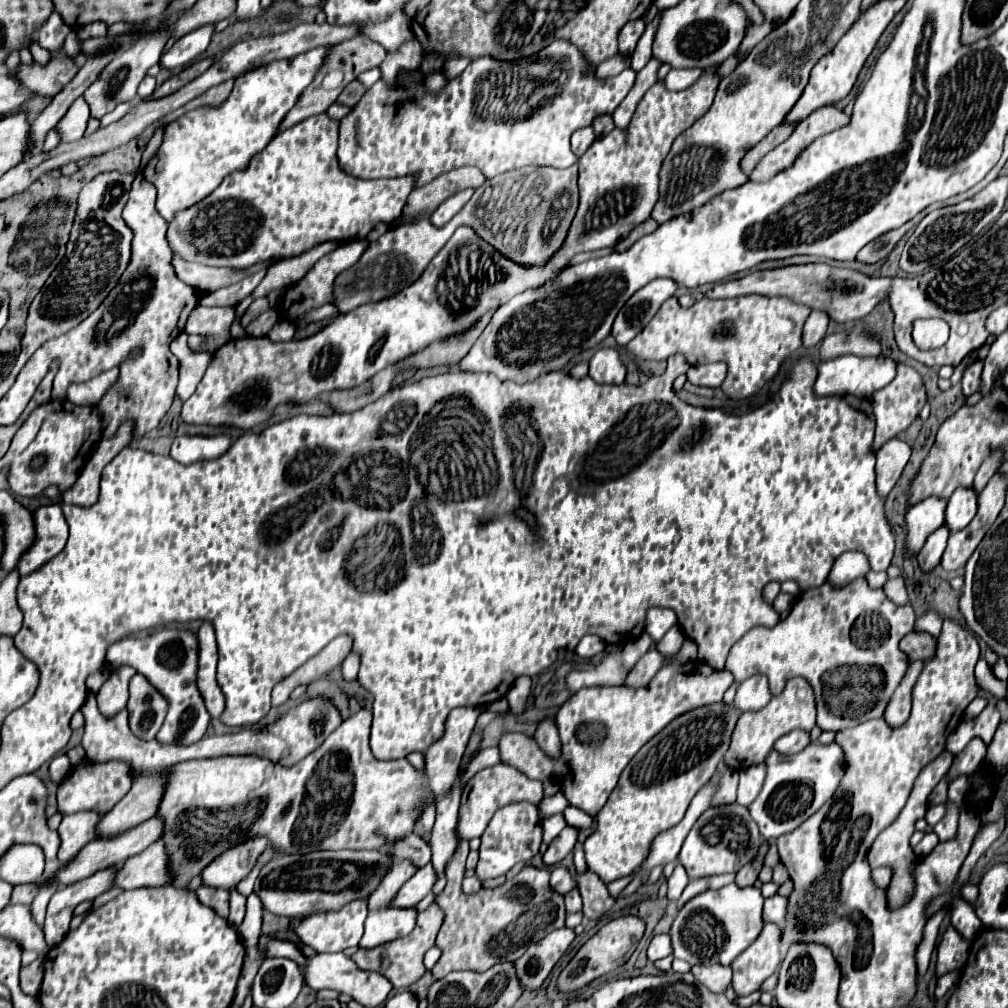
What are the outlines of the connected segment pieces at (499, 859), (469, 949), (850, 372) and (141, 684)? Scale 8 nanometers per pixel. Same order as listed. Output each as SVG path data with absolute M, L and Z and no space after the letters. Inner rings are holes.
M530 802L508 804L492 816L486 832L482 834L476 876L480 880L504 876L514 864L528 862L538 852L540 844L542 844L542 818L538 814L538 808Z
M460 840L456 854L446 868L448 884L436 896L436 904L444 912L444 922L436 938L436 946L442 950L442 956L432 968L432 976L436 980L452 970L486 970L502 960L514 960L514 956L522 956L528 946L538 942L542 936L550 934L552 930L564 928L566 922L564 896L550 888L550 868L524 866L518 876L506 880L494 890L484 888L476 894L464 894L462 880L466 872L466 856L468 842Z
M838 356L834 360L826 360L818 364L818 378L814 382L814 394L836 396L836 394L854 394L854 396L872 396L874 390L890 384L896 378L896 362L888 356L876 356L876 360L860 358L860 356Z
M134 674L130 678L130 728L136 736L156 736L164 722L168 710L166 698L142 676Z

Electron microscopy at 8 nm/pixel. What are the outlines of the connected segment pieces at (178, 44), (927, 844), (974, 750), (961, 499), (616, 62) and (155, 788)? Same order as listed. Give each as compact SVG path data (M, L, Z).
M206 24L198 30L184 34L180 40L174 42L168 54L162 56L160 60L162 68L176 68L176 66L184 66L192 62L198 54L202 54L208 48L212 34L214 34L214 24Z
M928 832L922 840L920 840L920 844L914 848L914 852L922 858L922 856L926 856L928 852L932 852L932 850L939 843L939 838L934 834L934 832Z
M972 738L970 744L954 758L948 780L952 780L958 774L974 774L974 772L978 772L978 768L984 764L984 760L986 760L986 744L984 744L984 740Z
M958 488L946 504L944 526L954 534L970 524L976 512L976 492L972 488Z
M614 56L614 60L606 60L606 64L602 64L602 68L598 68L596 78L612 78L618 72L622 72L622 68L626 68L626 56Z
M152 772L134 780L130 792L106 814L102 814L96 832L98 838L112 838L126 830L150 820L156 814L158 800L162 798L164 776Z

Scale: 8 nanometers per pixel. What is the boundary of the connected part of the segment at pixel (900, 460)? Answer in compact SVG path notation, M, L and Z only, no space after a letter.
M890 438L878 452L876 452L876 460L878 460L878 494L880 498L886 498L888 492L892 490L892 486L896 484L896 480L900 478L906 462L910 458L910 446L906 442L902 442L900 438Z

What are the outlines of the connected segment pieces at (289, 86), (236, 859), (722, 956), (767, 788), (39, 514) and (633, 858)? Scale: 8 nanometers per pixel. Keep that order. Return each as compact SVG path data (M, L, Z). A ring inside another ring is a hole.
M314 48L310 52L294 56L290 60L274 60L270 64L248 70L236 78L230 96L220 106L198 106L166 126L164 142L162 142L158 154L144 168L144 178L150 180L158 190L156 210L164 220L170 222L174 218L174 212L188 208L190 204L196 204L198 200L202 200L206 194L210 194L222 182L224 176L228 176L234 170L244 168L248 164L250 156L260 152L272 140L272 136L276 134L276 128L282 122L282 118L286 116L286 112L294 106L294 102L298 100L302 90L314 80L314 74L324 60L324 52L326 52L326 48Z
M248 840L246 844L240 844L238 848L232 848L230 852L224 852L214 864L202 872L202 884L210 888L236 888L240 880L244 880L252 868L256 866L258 858L266 850L268 840Z
M736 882L722 886L720 890L706 890L702 894L696 894L692 900L688 900L676 914L670 936L672 936L672 948L674 958L686 960L688 964L732 964L738 954L742 954L760 934L764 920L762 920L762 894L756 886L740 888Z
M812 742L792 758L786 758L772 750L766 758L766 766L768 772L764 786L758 798L748 806L750 816L754 818L760 828L760 834L766 840L776 840L778 836L792 832L814 812L818 812L834 796L846 772L844 750L836 742L828 746Z
M58 504L40 506L34 512L34 542L20 556L16 570L20 576L26 576L62 552L68 540L68 524Z
M724 702L698 706L694 710L680 714L678 718L674 718L664 730L660 730L654 736L654 740L648 740L638 750L638 754L624 768L608 802L596 814L596 820L598 820L596 830L584 842L586 864L588 864L590 872L596 872L600 876L600 880L608 884L612 880L632 874L638 868L642 858L646 858L650 840L658 832L664 832L666 828L672 828L674 824L678 824L684 818L684 812L686 812L690 800L694 798L694 794L712 778L722 756L726 754L726 750L730 746L730 738L732 738L738 718L740 718L740 710L736 710L734 706L728 706Z

